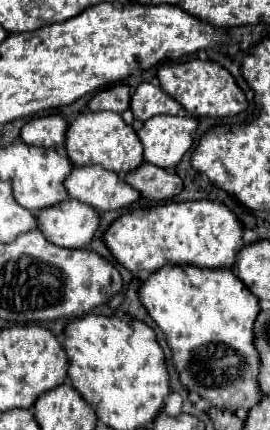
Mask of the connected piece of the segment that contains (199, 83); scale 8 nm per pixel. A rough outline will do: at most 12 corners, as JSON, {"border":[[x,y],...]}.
{"border":[[215,61],[157,71],[161,89],[195,117],[233,117],[249,103]]}

